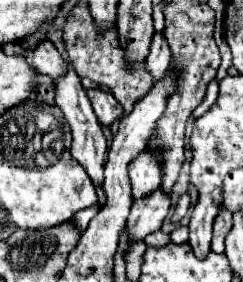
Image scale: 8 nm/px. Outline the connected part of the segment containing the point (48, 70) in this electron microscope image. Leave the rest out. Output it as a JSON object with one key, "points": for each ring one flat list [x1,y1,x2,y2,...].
{"points":[[42,40,42,42,38,42,34,46,34,50,32,50,32,66,38,72,48,74,50,78,62,76,66,72,64,60,62,60,60,52,56,50,56,46,50,40]]}

